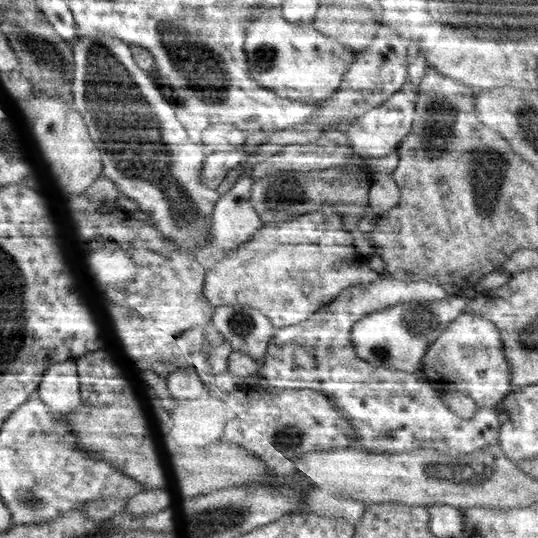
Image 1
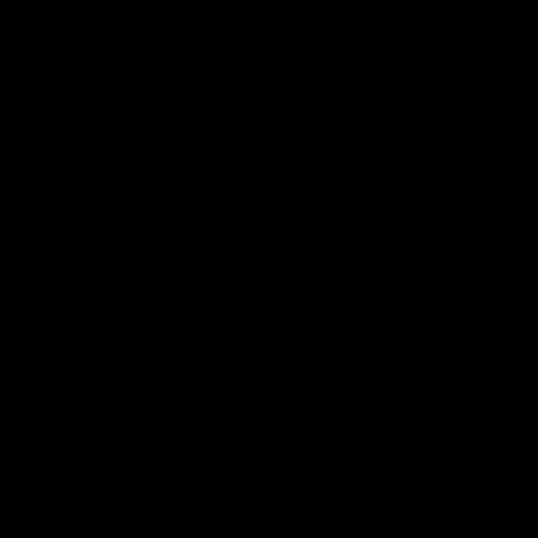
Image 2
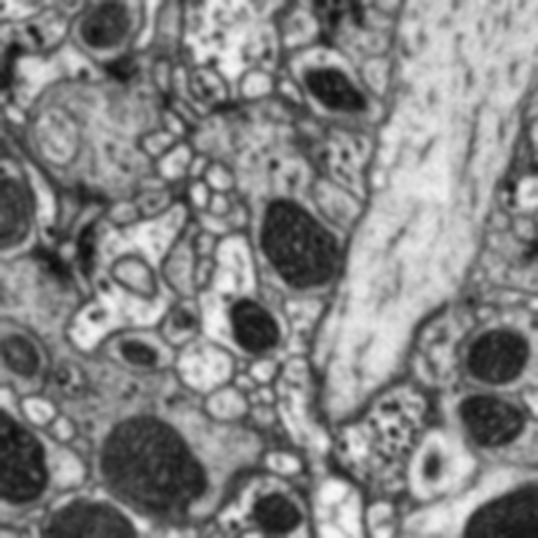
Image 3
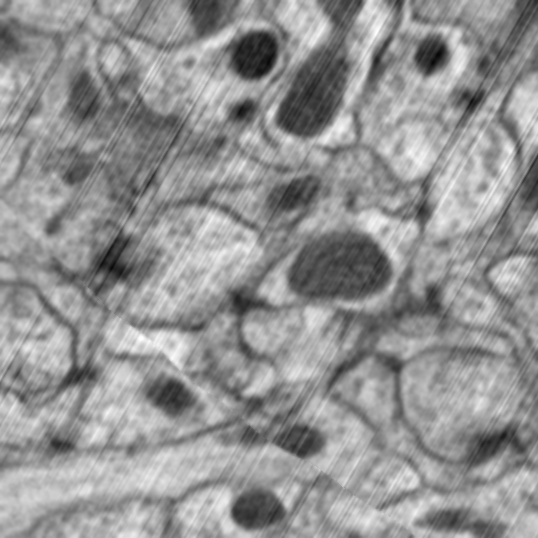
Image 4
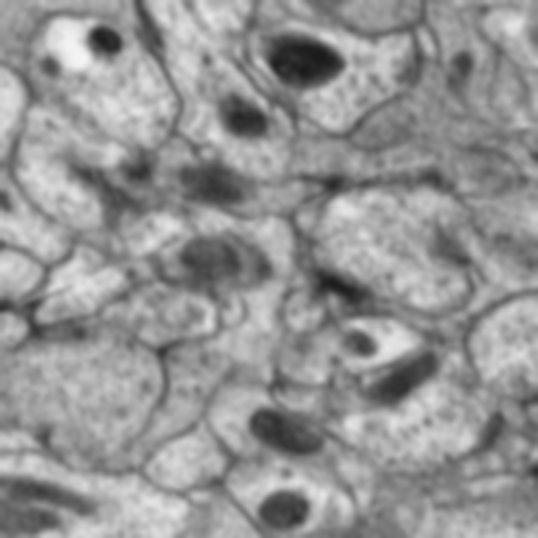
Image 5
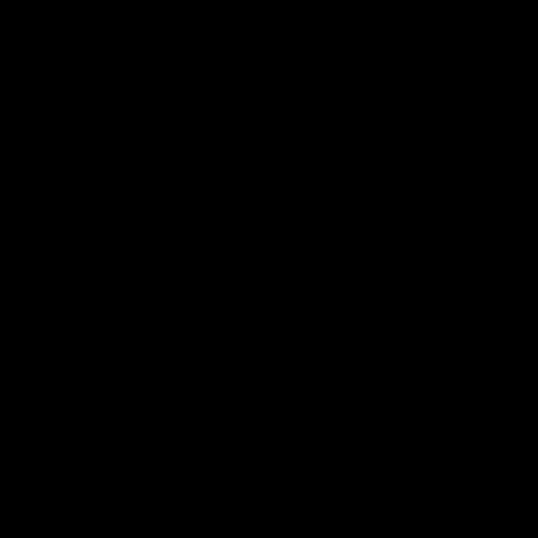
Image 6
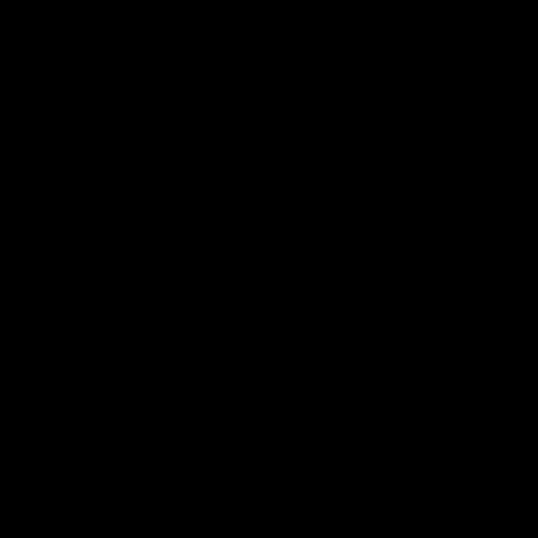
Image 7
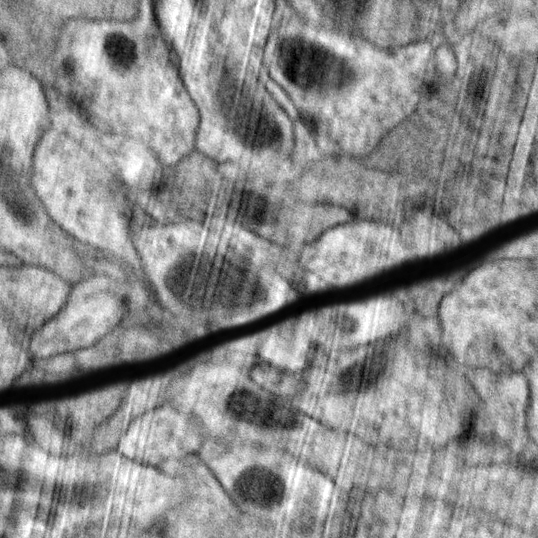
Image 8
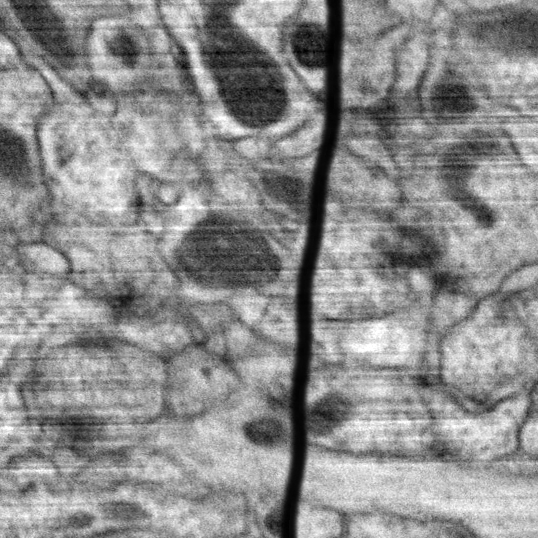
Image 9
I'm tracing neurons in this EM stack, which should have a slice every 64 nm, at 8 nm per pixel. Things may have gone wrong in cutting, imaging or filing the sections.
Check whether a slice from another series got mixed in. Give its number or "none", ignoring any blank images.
3

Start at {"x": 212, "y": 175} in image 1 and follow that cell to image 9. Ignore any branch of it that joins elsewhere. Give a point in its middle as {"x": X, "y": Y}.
{"x": 237, "y": 190}

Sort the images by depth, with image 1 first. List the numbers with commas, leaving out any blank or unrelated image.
1, 9, 4, 8, 5

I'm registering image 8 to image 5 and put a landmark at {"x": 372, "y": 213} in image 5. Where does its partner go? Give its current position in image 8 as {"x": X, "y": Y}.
{"x": 370, "y": 247}

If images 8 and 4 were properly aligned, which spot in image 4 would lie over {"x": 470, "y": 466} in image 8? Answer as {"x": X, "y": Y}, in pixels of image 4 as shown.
{"x": 52, "y": 468}

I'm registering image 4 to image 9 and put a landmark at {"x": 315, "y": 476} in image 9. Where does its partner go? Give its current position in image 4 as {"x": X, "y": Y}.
{"x": 193, "y": 467}

